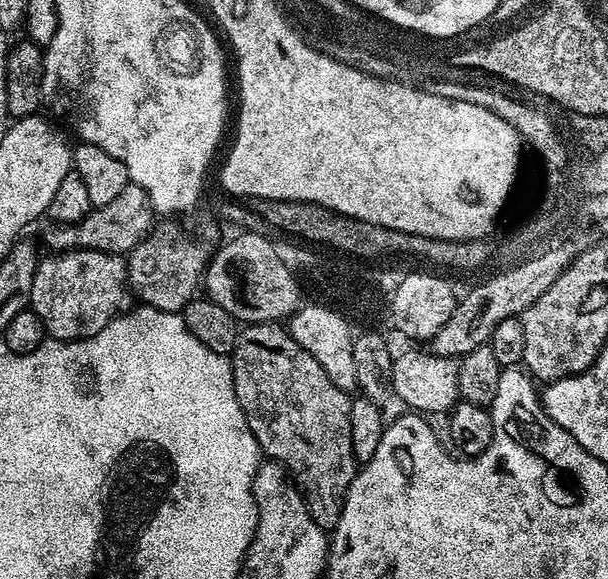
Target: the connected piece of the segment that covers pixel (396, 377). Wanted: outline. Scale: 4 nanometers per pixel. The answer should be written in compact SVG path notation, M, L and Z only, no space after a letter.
M394 327L385 331L383 339L386 347L394 353L392 358L392 394L396 395L407 405L406 408L425 415L431 413L448 412L453 409L459 399L458 369L456 358L436 355L430 351L421 352L416 342L405 335L403 331L397 331Z

